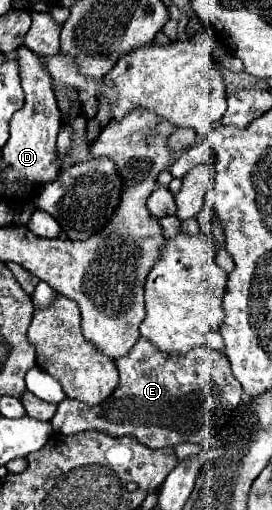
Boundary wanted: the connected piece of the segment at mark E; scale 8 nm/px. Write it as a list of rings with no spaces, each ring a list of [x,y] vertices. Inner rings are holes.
[[[139,338],[133,346],[131,354],[119,358],[115,362],[119,368],[119,386],[113,390],[109,400],[105,404],[87,406],[77,400],[65,398],[59,405],[55,416],[51,420],[51,426],[55,432],[61,434],[77,434],[83,430],[99,430],[109,432],[111,436],[135,436],[137,442],[149,446],[149,448],[165,448],[165,446],[177,446],[183,442],[207,442],[219,432],[219,426],[231,418],[233,410],[241,404],[243,388],[231,374],[227,356],[211,350],[207,346],[199,346],[195,350],[189,350],[187,354],[163,354],[161,350],[155,350],[147,342],[147,338]]]

